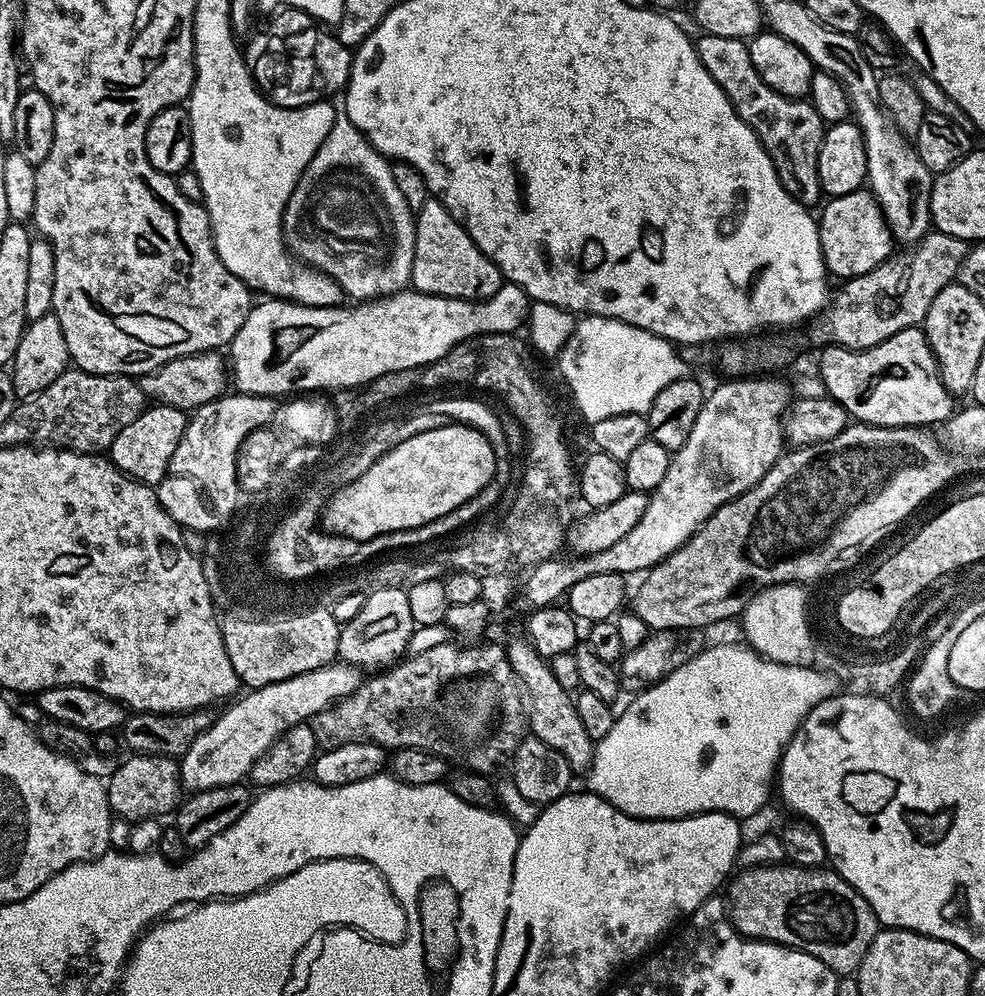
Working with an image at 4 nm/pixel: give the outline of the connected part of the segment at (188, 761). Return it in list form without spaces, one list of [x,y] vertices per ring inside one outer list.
[[[333,662],[322,666],[318,670],[310,670],[306,674],[298,674],[294,678],[286,678],[261,688],[245,691],[239,699],[232,702],[237,702],[237,704],[229,703],[227,705],[229,708],[220,716],[218,714],[213,719],[212,725],[198,738],[194,738],[190,750],[186,750],[186,754],[179,757],[181,785],[189,793],[193,793],[210,790],[218,786],[230,786],[231,784],[241,783],[249,775],[255,760],[280,736],[291,730],[295,724],[311,721],[312,717],[318,715],[322,709],[335,704],[337,700],[345,700],[350,694],[354,694],[354,690],[360,688],[361,683],[361,669],[351,664]]]

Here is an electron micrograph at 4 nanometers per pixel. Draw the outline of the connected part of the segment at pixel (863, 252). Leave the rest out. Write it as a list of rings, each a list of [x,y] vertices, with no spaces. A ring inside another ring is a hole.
[[[861,190],[834,196],[827,203],[828,205],[818,212],[818,223],[822,258],[833,277],[840,276],[841,281],[852,280],[874,270],[883,260],[893,255],[892,231],[880,203],[872,197],[871,191]]]

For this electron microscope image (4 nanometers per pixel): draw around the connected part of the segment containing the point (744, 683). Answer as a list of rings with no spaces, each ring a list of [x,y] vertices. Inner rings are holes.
[[[716,644],[705,652],[689,655],[687,662],[678,666],[666,678],[662,678],[654,686],[650,686],[645,692],[639,693],[636,700],[624,713],[617,715],[613,722],[613,728],[601,740],[595,741],[592,765],[586,772],[588,784],[587,791],[601,796],[606,802],[610,802],[618,810],[622,810],[628,816],[637,816],[639,820],[681,820],[683,816],[697,816],[699,812],[724,812],[728,816],[745,818],[760,812],[768,795],[774,792],[774,777],[778,772],[780,756],[785,746],[792,741],[792,736],[800,728],[800,723],[808,717],[810,710],[818,706],[823,700],[829,700],[835,696],[833,680],[828,676],[816,675],[812,666],[802,664],[779,664],[773,660],[759,656],[751,646],[740,644]]]

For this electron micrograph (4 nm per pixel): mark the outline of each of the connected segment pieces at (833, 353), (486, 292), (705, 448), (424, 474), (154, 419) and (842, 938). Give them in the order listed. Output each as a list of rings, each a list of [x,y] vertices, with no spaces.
[[[923,327],[902,330],[886,338],[886,342],[878,342],[878,346],[855,349],[830,344],[821,347],[819,352],[818,375],[824,384],[824,391],[845,408],[853,421],[883,428],[924,428],[932,426],[928,424],[944,424],[954,412],[953,393],[948,392],[942,382],[940,368],[936,365],[936,356],[924,336]]]
[[[429,198],[414,215],[416,233],[410,284],[415,291],[459,300],[485,300],[498,294],[502,283],[498,266],[478,250],[474,238],[466,234],[442,201]]]
[[[728,378],[723,381],[725,384],[718,385],[713,392],[711,389],[705,395],[702,410],[698,410],[698,418],[694,418],[694,427],[690,429],[690,438],[686,438],[686,442],[682,442],[678,451],[672,453],[670,470],[666,470],[666,478],[662,478],[655,492],[648,497],[646,514],[642,514],[642,522],[638,522],[638,526],[634,526],[634,530],[630,530],[626,538],[618,538],[618,542],[610,546],[603,559],[596,562],[601,564],[591,565],[591,572],[647,573],[648,569],[684,545],[723,504],[753,488],[770,471],[786,448],[783,419],[790,407],[789,385],[785,381],[783,384],[780,380],[772,379],[776,378]]]
[[[441,424],[441,428],[434,426],[399,443],[356,481],[337,487],[328,505],[323,505],[323,527],[359,542],[387,532],[410,530],[457,510],[493,483],[495,452],[487,438],[468,425]]]
[[[153,403],[145,407],[140,416],[134,418],[134,422],[130,422],[130,426],[126,426],[118,438],[114,438],[110,449],[113,466],[138,482],[160,485],[170,466],[170,458],[174,458],[174,450],[178,450],[178,442],[182,442],[182,434],[189,419],[189,413],[185,409],[169,404]]]
[[[791,862],[763,864],[760,867],[737,871],[731,877],[727,888],[726,915],[740,935],[747,936],[750,940],[767,940],[770,944],[797,948],[800,952],[818,958],[818,962],[825,964],[837,977],[855,973],[878,931],[876,915],[866,898],[862,898],[858,890],[850,887],[828,866],[803,868]]]

